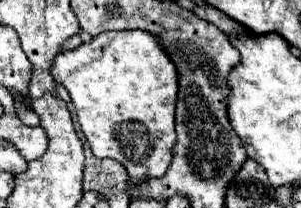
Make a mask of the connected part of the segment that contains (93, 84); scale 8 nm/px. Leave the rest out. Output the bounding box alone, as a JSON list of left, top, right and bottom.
[51,31,177,185]

